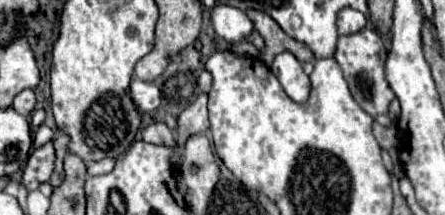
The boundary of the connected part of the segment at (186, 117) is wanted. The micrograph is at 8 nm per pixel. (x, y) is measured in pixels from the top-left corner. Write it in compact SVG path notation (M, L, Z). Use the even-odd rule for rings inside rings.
M200 93L198 99L180 113L180 117L178 117L178 127L176 127L176 131L178 131L176 143L180 145L180 149L184 147L184 143L186 143L186 139L188 139L190 135L204 133L204 131L210 127L206 101L208 101L208 95L206 95L206 93Z

